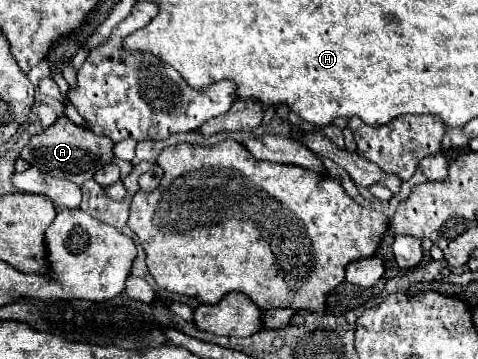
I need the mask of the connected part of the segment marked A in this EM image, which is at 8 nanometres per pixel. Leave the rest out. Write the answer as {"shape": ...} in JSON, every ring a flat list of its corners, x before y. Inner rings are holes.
{"shape":[[59,117,51,127,31,137,31,141,21,149,21,159,31,163,33,167,39,167,39,171,47,171,47,175,83,185,83,181,91,179,99,167,115,159,113,145,115,143,111,139,105,139,85,127,79,127,67,117]]}

